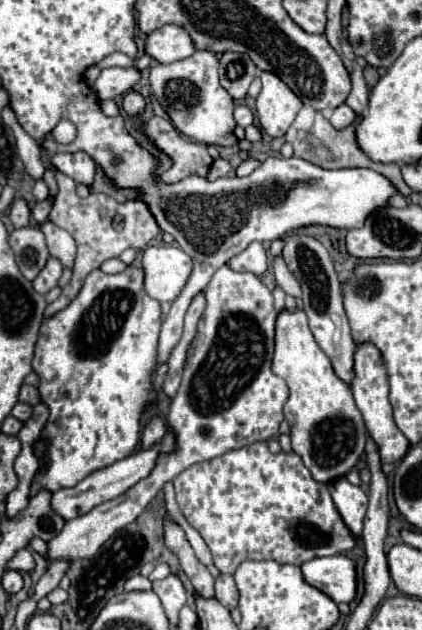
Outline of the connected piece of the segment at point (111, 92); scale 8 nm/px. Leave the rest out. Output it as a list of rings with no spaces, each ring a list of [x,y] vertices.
[[[109,67],[103,69],[97,81],[91,85],[99,101],[105,99],[119,99],[123,93],[131,91],[133,85],[139,81],[141,73],[131,67],[131,69],[121,69],[121,67]]]

